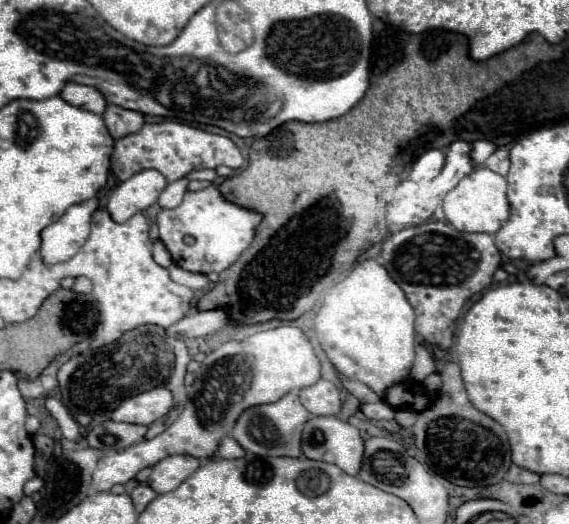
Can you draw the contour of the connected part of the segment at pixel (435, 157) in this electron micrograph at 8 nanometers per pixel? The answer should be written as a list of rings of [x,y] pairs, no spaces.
[[[440,149],[426,151],[412,167],[412,179],[414,181],[430,181],[434,179],[444,167],[444,153]]]

